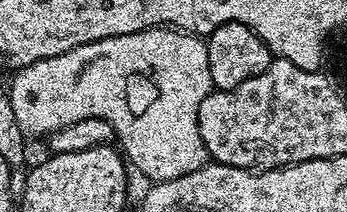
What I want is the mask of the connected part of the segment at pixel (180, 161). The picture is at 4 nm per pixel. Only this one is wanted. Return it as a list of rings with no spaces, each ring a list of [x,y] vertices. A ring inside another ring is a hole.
[[[147,74],[147,78],[127,78],[127,82],[123,82],[121,100],[125,103],[124,110],[107,117],[114,141],[121,147],[126,161],[132,167],[135,165],[145,177],[151,178],[152,183],[177,180],[177,176],[197,172],[197,168],[207,165],[209,155],[199,131],[199,109],[201,100],[205,100],[211,91],[203,74]]]

